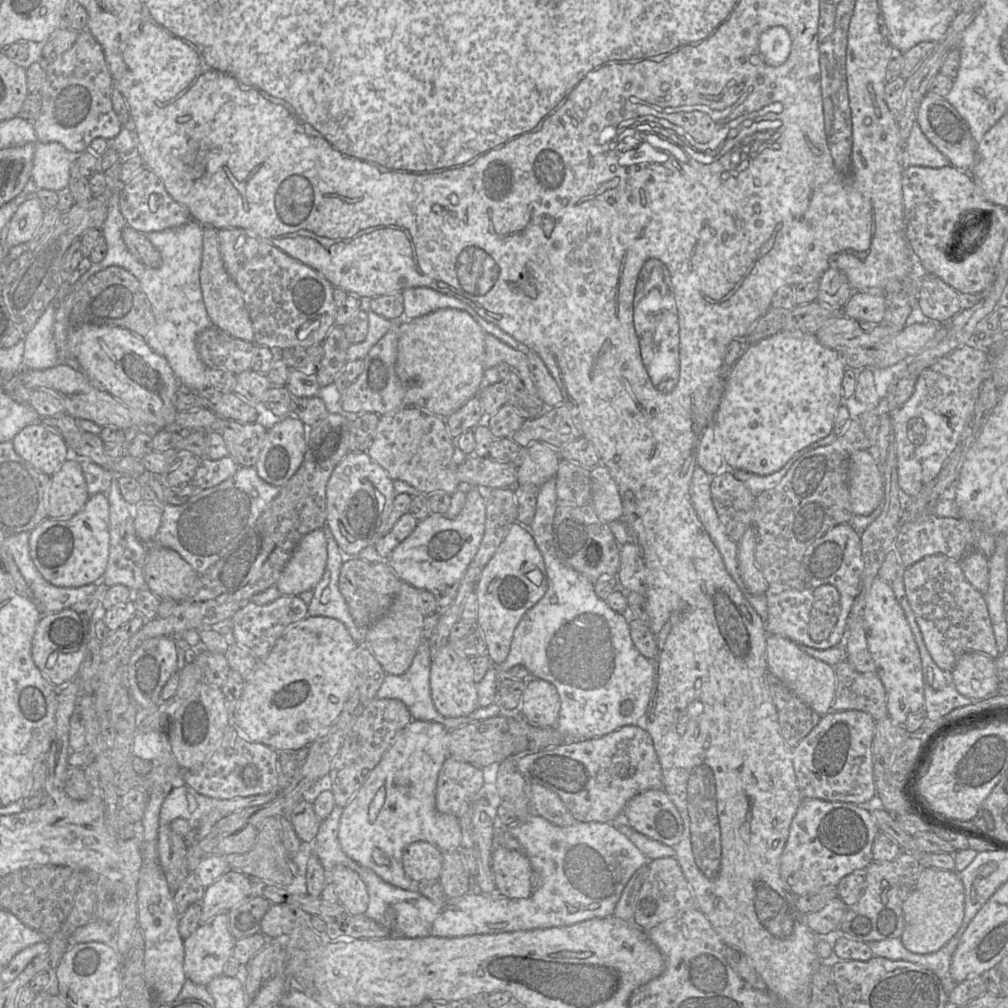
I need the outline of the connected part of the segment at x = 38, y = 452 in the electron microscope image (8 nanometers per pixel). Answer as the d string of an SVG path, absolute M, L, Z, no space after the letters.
M42 424L25 427L11 442L21 458L49 476L69 460L70 450L63 437Z

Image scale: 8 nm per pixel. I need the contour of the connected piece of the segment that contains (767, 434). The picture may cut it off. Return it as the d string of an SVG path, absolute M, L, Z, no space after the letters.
M781 330L754 344L746 344L739 359L727 372L725 390L715 414L715 424L721 437L721 453L727 466L766 476L780 470L796 452L828 436L833 431L838 409L844 400L842 396L842 380L846 368L838 352L823 346L814 334Z

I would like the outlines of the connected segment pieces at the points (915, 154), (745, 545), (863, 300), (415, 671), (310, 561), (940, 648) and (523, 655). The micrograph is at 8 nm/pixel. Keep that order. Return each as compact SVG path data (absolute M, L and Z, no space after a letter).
M915 123L904 145L907 166L940 168L949 165L949 160L927 139Z
M751 525L738 544L738 565L746 591L753 595L765 594L768 584L755 560L756 529Z
M884 291L853 292L842 308L842 315L863 325L879 324L885 313Z
M422 640L410 668L402 675L387 675L386 674L381 687L377 692L377 698L378 699L398 699L407 706L414 720L440 723L448 730L448 727L444 724L445 717L437 711L431 697L431 688L430 688L431 664L432 664L432 661L430 656L430 648L428 644L428 640Z
M323 529L306 534L294 549L276 586L283 596L298 596L315 588L327 562L327 541Z
M931 555L905 569L903 583L926 648L936 665L952 671L957 659L967 652L981 652L993 659L999 656L984 596L966 579L960 563L944 555Z
M552 478L538 488L536 512L534 519L530 525L530 528L532 530L532 537L543 557L546 567L548 581L547 591L545 595L531 609L526 612L521 621L518 623L514 631L512 643L510 646L510 652L507 659L499 666L492 666L486 672L483 679L479 683L477 683L477 696L479 707L488 707L492 705L497 700L499 681L502 678L510 678L510 669L516 665L522 665L528 669L531 677L545 680L551 683L557 689L560 698L560 712L555 727L563 735L564 742L579 742L602 737L624 726L636 726L641 719L644 719L650 705L653 689L655 686L655 667L653 661L646 659L634 646L630 636L630 625L625 617L613 611L604 600L601 600L597 597L594 589L594 584L592 582L590 582L586 577L582 576L575 570L563 565L558 560L553 546L553 521L557 507L558 500L556 494L556 479Z

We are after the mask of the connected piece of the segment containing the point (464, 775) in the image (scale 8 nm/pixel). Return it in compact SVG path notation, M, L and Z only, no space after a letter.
M448 757L438 776L436 809L459 818L483 786L483 772L467 762Z

